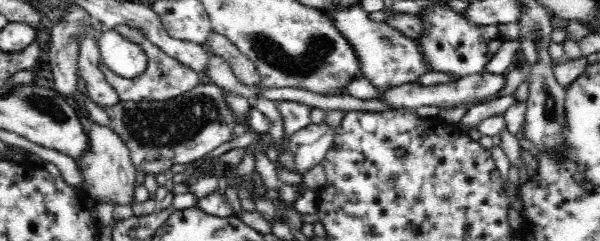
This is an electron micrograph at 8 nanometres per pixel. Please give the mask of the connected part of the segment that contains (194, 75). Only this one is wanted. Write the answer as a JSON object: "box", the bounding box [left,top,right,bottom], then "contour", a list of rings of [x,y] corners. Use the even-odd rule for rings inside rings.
{"box":[99,25,201,102],"contour":[[[116,25],[115,30],[121,34],[127,40],[139,44],[147,56],[147,61],[150,65],[150,69],[147,69],[137,75],[137,77],[121,77],[116,73],[113,73],[107,65],[102,61],[99,64],[100,70],[104,73],[105,80],[111,84],[111,87],[115,88],[115,92],[119,94],[119,99],[127,101],[163,101],[168,102],[171,97],[177,97],[193,89],[197,83],[201,80],[201,75],[197,71],[193,71],[190,67],[183,65],[177,58],[172,58],[167,55],[158,45],[155,45],[152,41],[148,40],[146,35],[139,29],[135,29],[128,25]]]}

